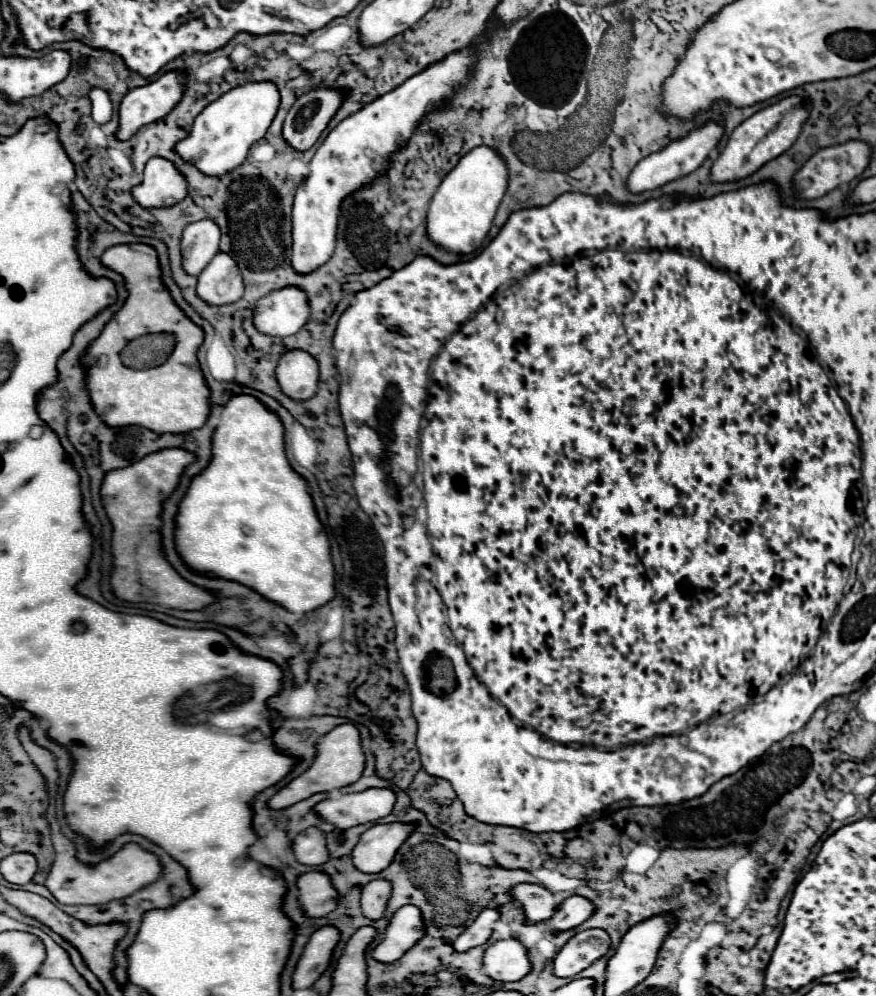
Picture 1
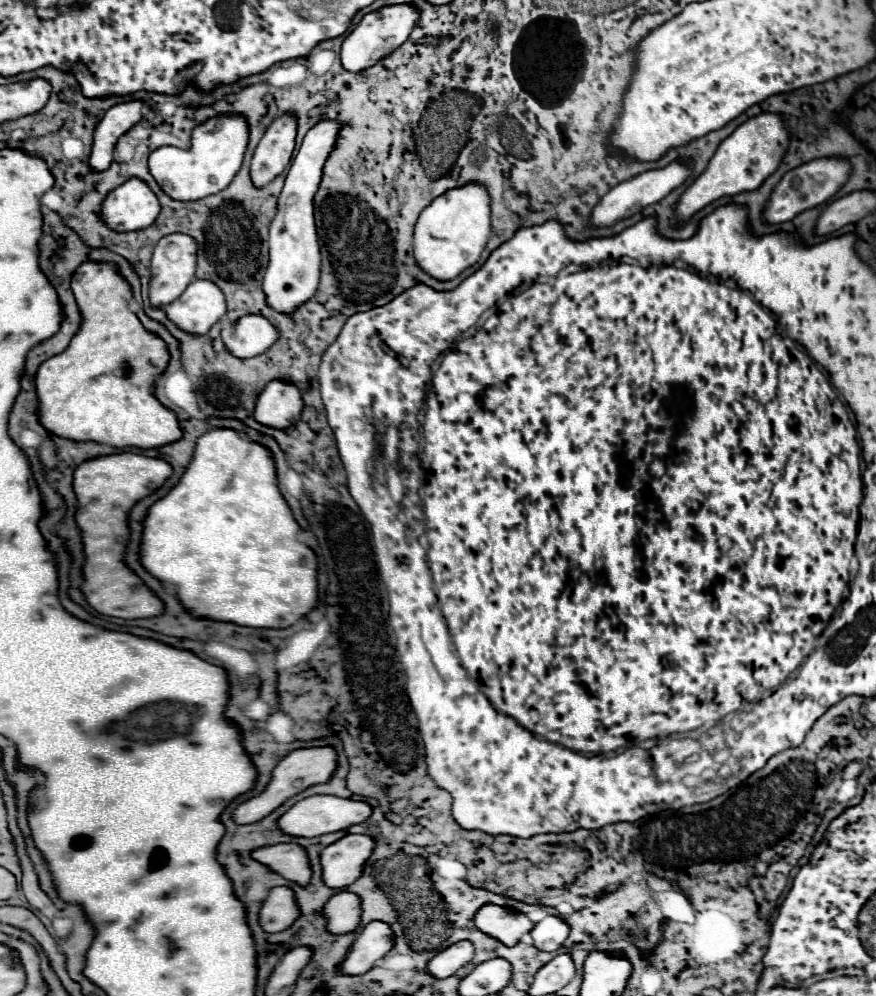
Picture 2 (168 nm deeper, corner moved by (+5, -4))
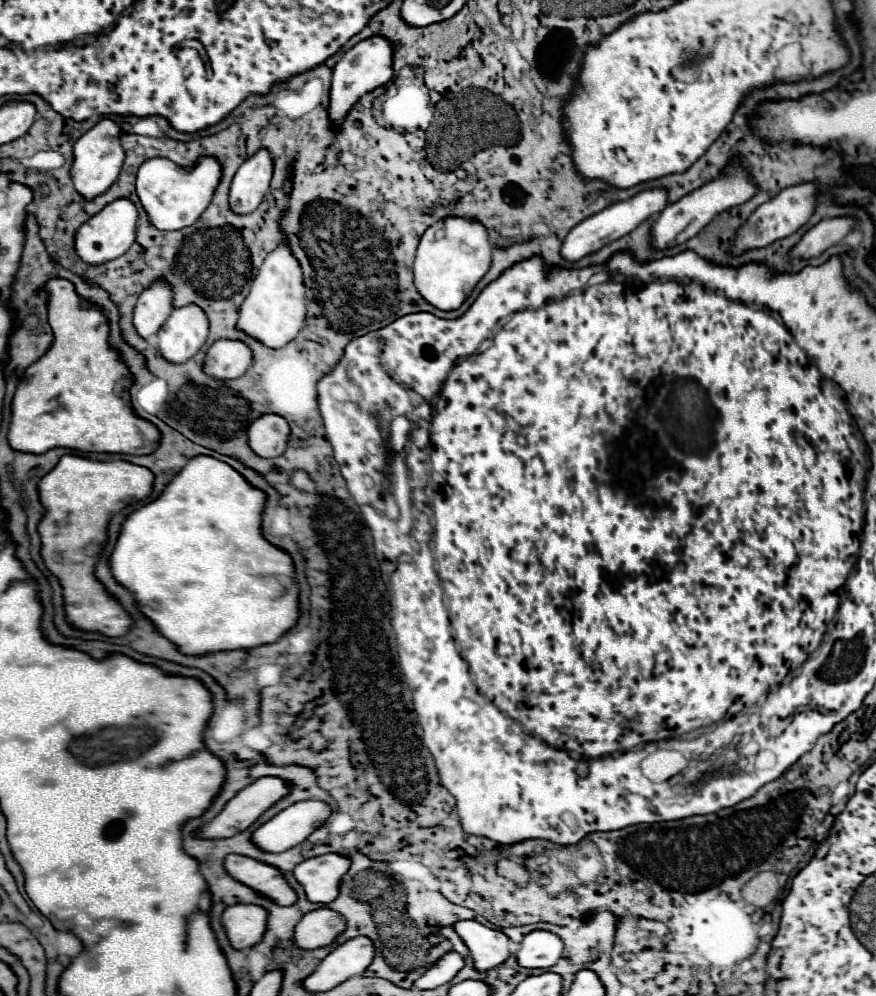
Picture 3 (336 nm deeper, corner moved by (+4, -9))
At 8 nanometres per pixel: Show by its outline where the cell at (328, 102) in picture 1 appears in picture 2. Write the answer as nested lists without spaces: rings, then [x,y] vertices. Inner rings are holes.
[[[286,112],[272,122],[258,144],[250,166],[252,182],[256,186],[264,186],[284,172],[296,150],[296,134],[298,118],[292,112]]]

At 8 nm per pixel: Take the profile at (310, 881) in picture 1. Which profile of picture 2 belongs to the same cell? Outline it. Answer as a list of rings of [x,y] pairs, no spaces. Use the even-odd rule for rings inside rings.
[[[288,886],[272,888],[264,900],[260,912],[260,924],[266,932],[282,932],[290,928],[300,916],[298,902],[294,900],[294,890]]]

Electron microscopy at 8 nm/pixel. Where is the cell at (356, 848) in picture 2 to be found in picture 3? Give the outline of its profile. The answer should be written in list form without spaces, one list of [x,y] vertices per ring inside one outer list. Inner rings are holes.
[[[327,853],[301,861],[293,869],[293,877],[303,885],[305,897],[311,903],[331,903],[339,895],[341,877],[349,869],[349,859],[337,853]]]

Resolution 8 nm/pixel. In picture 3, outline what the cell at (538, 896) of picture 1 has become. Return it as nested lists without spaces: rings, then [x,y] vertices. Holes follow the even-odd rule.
[[[457,921],[453,925],[455,933],[461,937],[461,941],[469,947],[473,965],[481,973],[501,965],[509,955],[509,939],[501,931],[489,929],[477,921]]]

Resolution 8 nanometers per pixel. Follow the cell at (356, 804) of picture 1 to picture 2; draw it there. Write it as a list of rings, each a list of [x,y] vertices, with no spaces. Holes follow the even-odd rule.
[[[310,796],[304,798],[300,802],[296,802],[280,820],[278,826],[282,828],[282,832],[290,834],[290,836],[306,836],[306,838],[314,838],[314,836],[322,836],[328,832],[338,832],[338,830],[346,830],[354,824],[362,824],[372,816],[372,806],[368,802],[358,802],[358,800],[344,800],[338,796]]]

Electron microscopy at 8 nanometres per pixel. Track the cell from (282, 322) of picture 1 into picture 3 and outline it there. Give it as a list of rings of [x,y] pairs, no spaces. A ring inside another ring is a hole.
[[[215,341],[203,363],[203,373],[217,381],[231,381],[241,377],[253,363],[253,355],[243,341]]]

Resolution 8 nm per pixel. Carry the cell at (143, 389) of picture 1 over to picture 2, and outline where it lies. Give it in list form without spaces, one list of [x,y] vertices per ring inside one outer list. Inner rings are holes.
[[[84,262],[78,266],[76,274],[72,276],[72,290],[78,302],[78,308],[84,316],[78,334],[72,338],[70,346],[38,368],[36,374],[36,388],[40,398],[40,422],[46,430],[54,432],[62,438],[72,440],[90,440],[98,444],[108,444],[114,448],[134,446],[134,448],[158,448],[170,442],[176,442],[184,436],[178,416],[160,404],[154,394],[156,378],[162,376],[170,362],[168,344],[154,332],[148,332],[138,316],[128,308],[132,300],[132,286],[120,274],[116,264],[110,262]],[[128,364],[132,374],[124,376],[122,366]]]

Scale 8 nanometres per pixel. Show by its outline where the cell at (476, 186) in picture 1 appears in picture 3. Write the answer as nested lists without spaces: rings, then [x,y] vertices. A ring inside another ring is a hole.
[[[449,217],[437,221],[421,237],[415,265],[413,265],[415,287],[419,295],[441,311],[459,309],[463,301],[471,295],[475,285],[489,271],[491,253],[493,253],[493,245],[481,223],[463,217]]]

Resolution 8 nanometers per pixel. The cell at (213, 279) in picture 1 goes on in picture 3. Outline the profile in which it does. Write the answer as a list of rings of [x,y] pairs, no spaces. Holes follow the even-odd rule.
[[[197,305],[173,309],[157,333],[157,351],[173,365],[185,363],[203,347],[207,333],[209,321]]]

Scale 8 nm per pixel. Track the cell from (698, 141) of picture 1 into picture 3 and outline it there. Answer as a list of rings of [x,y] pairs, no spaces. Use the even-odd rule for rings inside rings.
[[[665,189],[643,191],[643,193],[639,193],[639,195],[635,195],[635,197],[627,199],[627,201],[615,203],[615,205],[611,205],[611,207],[607,207],[607,209],[603,209],[603,211],[591,215],[591,217],[587,217],[587,219],[581,221],[577,227],[573,227],[573,229],[569,231],[569,235],[565,237],[565,241],[563,241],[559,253],[561,253],[561,257],[563,257],[565,261],[571,261],[571,263],[581,261],[583,257],[587,257],[587,255],[591,255],[591,253],[603,249],[607,243],[617,241],[617,239],[621,239],[623,235],[631,233],[641,221],[645,221],[647,217],[659,213],[665,205],[667,205],[667,193],[665,193]]]

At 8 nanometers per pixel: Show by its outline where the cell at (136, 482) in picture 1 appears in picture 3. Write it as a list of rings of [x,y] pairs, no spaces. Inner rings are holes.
[[[65,455],[39,479],[39,501],[45,509],[37,531],[41,537],[41,557],[45,567],[63,587],[65,619],[75,629],[95,631],[107,637],[123,637],[131,629],[131,617],[95,579],[93,569],[107,541],[107,523],[113,513],[149,497],[153,473],[127,461],[91,461],[77,455]]]

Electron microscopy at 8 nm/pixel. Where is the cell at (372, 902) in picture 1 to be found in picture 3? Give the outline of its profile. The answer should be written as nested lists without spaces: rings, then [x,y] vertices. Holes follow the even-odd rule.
[[[321,907],[303,915],[301,921],[295,925],[293,945],[299,949],[319,949],[331,945],[343,929],[343,917],[327,907]]]

